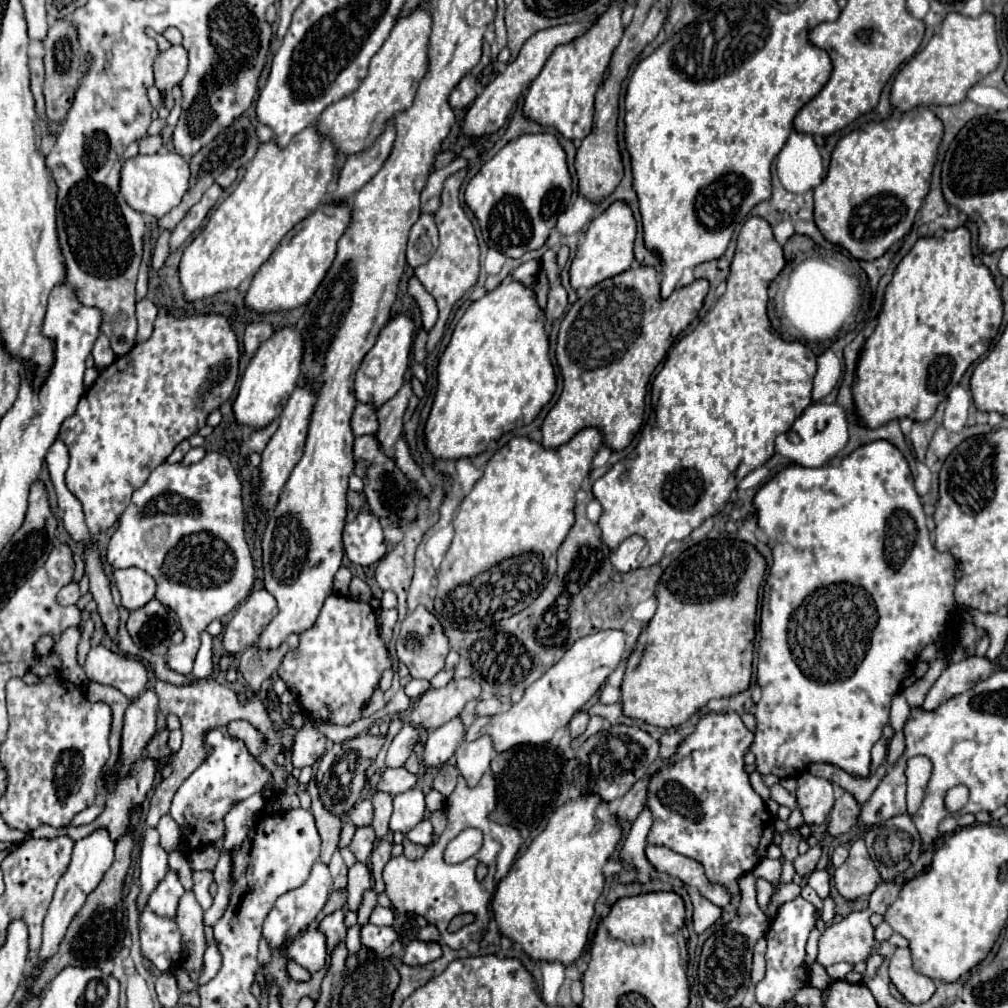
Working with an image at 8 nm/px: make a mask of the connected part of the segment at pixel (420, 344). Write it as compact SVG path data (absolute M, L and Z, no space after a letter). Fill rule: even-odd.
M419 327L415 339L413 339L413 353L415 353L415 359L419 363L425 363L425 357L427 357L427 351L425 351L425 341L427 341L427 331L423 327Z

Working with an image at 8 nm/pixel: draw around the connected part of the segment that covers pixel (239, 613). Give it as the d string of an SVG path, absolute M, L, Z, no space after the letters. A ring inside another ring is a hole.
M253 589L223 629L223 645L231 655L249 649L277 615L277 601L267 589Z

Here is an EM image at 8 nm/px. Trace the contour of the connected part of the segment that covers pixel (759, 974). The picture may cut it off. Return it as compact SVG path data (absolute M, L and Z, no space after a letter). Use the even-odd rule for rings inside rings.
M759 939L757 945L755 945L755 951L753 951L753 969L751 969L751 981L753 983L759 983L765 975L765 939Z

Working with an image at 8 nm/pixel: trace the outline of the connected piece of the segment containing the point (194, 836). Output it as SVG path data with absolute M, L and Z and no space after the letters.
M211 731L211 751L203 765L183 781L171 801L171 817L179 823L185 839L185 849L197 849L205 837L221 837L225 833L225 815L231 807L249 795L265 789L271 783L269 771L265 771L241 741L225 737L221 731Z

